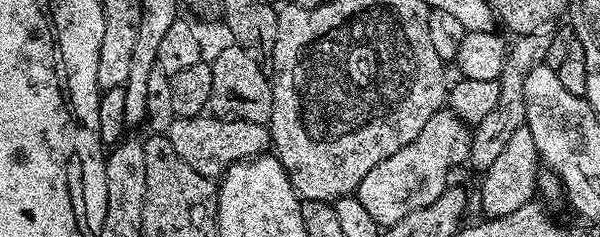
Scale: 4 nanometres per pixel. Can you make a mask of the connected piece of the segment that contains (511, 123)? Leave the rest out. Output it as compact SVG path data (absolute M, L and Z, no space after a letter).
M550 26L538 27L533 33L525 33L524 35L515 35L510 40L507 49L507 60L499 74L498 83L500 85L500 93L497 105L480 123L474 124L471 132L471 158L470 166L475 166L479 173L489 169L489 165L493 165L493 161L497 161L497 157L501 154L507 142L509 142L513 133L517 133L517 129L521 129L527 122L525 117L525 77L531 71L531 68L538 67L546 60L549 53L549 41L553 34Z

